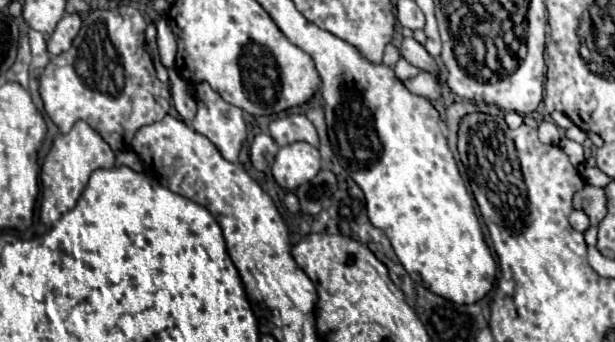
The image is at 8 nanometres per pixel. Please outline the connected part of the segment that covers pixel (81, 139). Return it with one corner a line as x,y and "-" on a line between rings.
80,120
74,124
74,128
68,134
58,134
54,138
48,156
42,162
42,172
40,172
40,180
42,180
40,220
46,224
46,228
51,229
54,221
76,206
76,200
80,198
94,170
112,168
112,166
114,166
112,148
86,122

